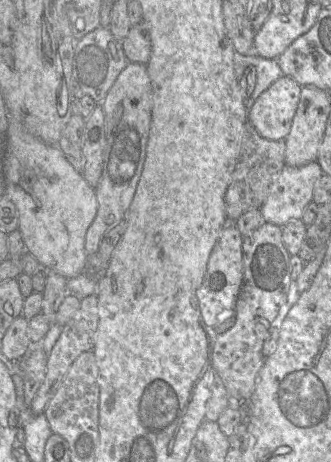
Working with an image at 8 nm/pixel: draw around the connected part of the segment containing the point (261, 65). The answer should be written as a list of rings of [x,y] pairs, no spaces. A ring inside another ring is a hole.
[[[235,51],[235,71],[239,78],[243,75],[245,68],[249,65],[255,67],[257,81],[250,98],[246,99],[246,107],[248,109],[253,105],[261,93],[284,75],[277,59],[263,58],[259,55],[244,56]]]

